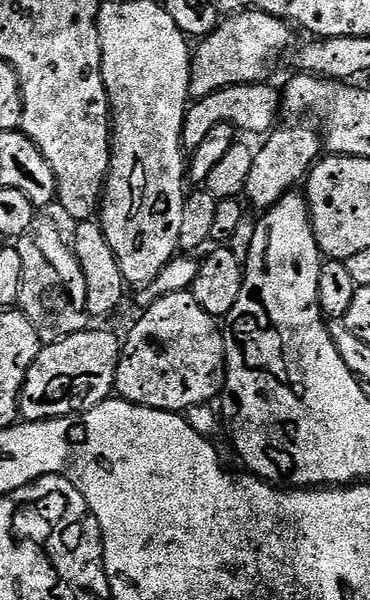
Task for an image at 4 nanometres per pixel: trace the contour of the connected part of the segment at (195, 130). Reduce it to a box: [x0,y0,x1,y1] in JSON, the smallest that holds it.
[183,83,281,150]

